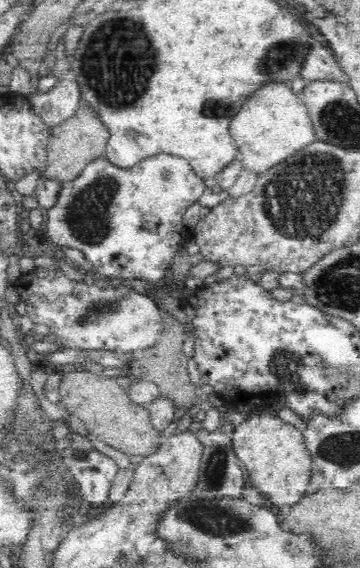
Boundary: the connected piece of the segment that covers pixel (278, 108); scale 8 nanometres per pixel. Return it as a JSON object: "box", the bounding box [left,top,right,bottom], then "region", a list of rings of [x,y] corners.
{"box":[230,83,316,175],"region":[[[282,83],[268,85],[270,89],[260,91],[250,105],[244,105],[242,113],[230,125],[230,133],[242,152],[243,166],[257,175],[268,172],[316,141],[312,118],[300,95]]]}

